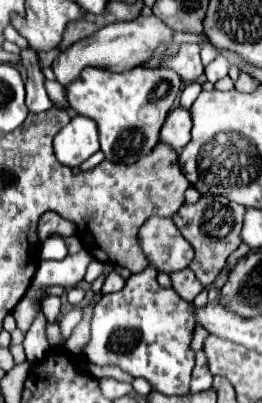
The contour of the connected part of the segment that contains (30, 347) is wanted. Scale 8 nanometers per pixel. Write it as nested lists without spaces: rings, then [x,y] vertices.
[[[38,312],[38,318],[36,318],[36,322],[30,326],[30,330],[26,332],[26,340],[24,340],[26,360],[28,360],[30,364],[38,364],[38,362],[44,360],[46,354],[48,354],[48,342],[46,342],[44,326],[46,326],[46,318],[44,318],[42,312]]]

